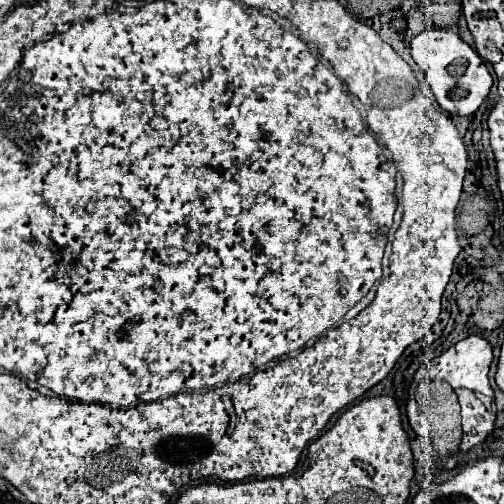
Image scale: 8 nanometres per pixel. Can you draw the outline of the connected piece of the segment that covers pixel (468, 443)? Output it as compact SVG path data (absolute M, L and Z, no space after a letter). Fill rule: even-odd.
M468 336L460 340L458 344L450 346L442 356L434 358L428 366L428 376L432 380L444 380L450 382L454 392L460 396L462 406L462 444L460 452L466 454L470 448L482 444L494 430L496 422L496 408L494 408L494 392L490 388L488 380L488 368L492 364L492 346L480 338L480 336Z

